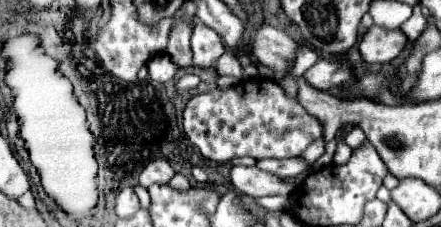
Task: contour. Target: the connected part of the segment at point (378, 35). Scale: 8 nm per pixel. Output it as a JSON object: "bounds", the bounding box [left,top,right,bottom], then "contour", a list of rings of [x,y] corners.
{"bounds":[360,25,408,63],"contour":[[[374,25],[360,41],[360,53],[366,63],[394,61],[408,45],[408,37],[400,29]]]}

